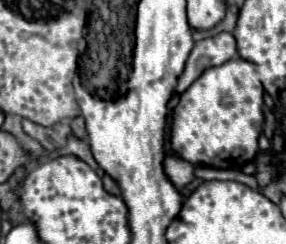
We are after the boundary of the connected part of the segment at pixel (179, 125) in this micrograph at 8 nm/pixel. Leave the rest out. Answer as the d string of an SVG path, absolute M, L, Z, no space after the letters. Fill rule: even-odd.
M232 58L220 66L204 70L204 74L180 94L178 106L172 112L170 146L178 158L192 166L204 164L218 170L242 170L258 154L258 138L264 122L264 88L258 76L258 66ZM222 98L232 98L232 104L222 104Z

